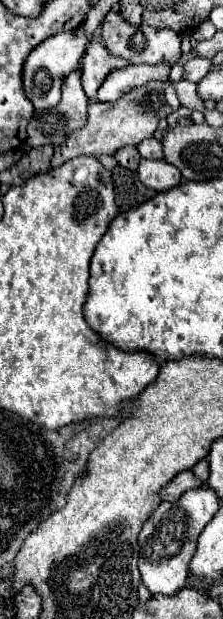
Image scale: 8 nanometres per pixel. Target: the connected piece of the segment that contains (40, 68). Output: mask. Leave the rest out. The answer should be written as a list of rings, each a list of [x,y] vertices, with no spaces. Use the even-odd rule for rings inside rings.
[[[82,25],[72,29],[72,31],[64,31],[60,35],[54,35],[46,41],[42,41],[26,59],[24,63],[24,91],[26,97],[32,101],[32,105],[36,109],[48,109],[54,107],[60,101],[60,87],[62,81],[68,73],[72,73],[74,69],[80,67],[80,61],[86,53],[90,39],[86,37]]]

